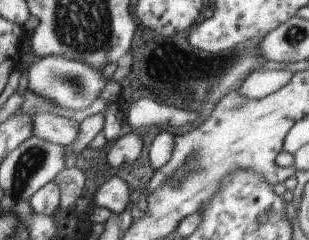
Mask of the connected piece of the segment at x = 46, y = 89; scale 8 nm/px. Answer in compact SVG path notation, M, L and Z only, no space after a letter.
M45 56L38 58L29 66L27 74L27 89L41 98L47 98L55 103L55 107L64 110L84 110L101 96L101 91L110 78L105 78L103 72L95 70L93 66L79 62L79 60L67 60L63 56Z

